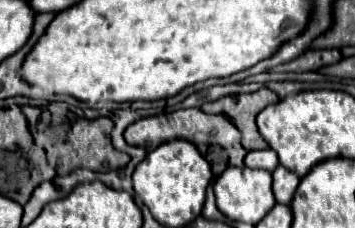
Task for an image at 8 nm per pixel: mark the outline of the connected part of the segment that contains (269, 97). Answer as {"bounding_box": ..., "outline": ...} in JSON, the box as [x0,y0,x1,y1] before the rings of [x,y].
{"bounding_box":[201,88,279,150],"outline":[[[261,88],[253,94],[219,98],[217,102],[203,104],[201,110],[203,112],[213,112],[215,110],[217,114],[225,114],[237,126],[237,130],[241,132],[241,144],[247,150],[263,150],[269,144],[261,138],[261,134],[257,130],[257,124],[255,124],[255,118],[265,106],[269,106],[277,100],[279,98],[277,98],[275,92],[271,92],[269,88]]]}

